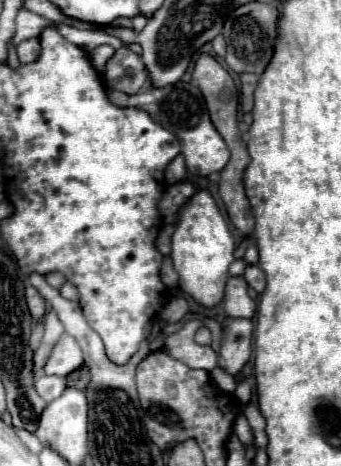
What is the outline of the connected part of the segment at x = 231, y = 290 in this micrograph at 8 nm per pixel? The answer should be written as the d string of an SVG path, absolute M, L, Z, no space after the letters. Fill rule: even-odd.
M230 277L226 283L226 295L224 295L224 313L226 317L234 317L234 319L252 319L256 305L252 301L252 297L248 295L248 285L244 281L244 277Z

